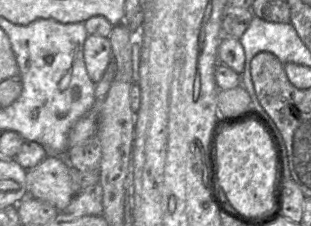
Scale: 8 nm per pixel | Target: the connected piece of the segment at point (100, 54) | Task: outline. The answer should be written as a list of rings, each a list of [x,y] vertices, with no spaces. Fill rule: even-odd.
[[[88,34],[84,43],[84,61],[89,77],[96,84],[112,61],[109,36]]]

